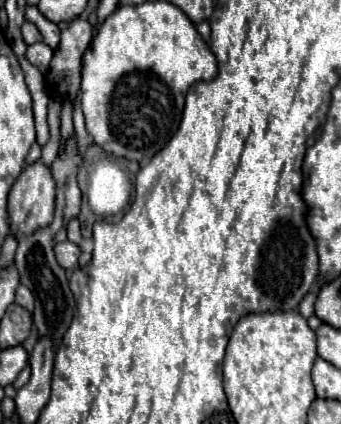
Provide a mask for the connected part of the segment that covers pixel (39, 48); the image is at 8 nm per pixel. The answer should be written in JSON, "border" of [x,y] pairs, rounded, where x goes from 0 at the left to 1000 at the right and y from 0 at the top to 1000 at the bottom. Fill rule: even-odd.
{"border":[[[100,101],[100,106],[82,106],[82,120],[76,120],[82,144],[88,144],[100,158],[111,158],[117,172],[141,172],[152,130],[158,130],[158,120],[152,120],[135,101]]]}

